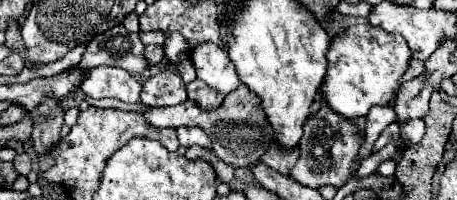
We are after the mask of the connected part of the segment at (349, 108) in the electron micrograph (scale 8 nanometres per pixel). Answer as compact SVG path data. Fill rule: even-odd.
M370 23L352 25L348 31L332 39L322 93L328 105L348 119L366 117L374 105L394 107L400 93L400 77L408 71L410 61L412 51L408 43L404 43L402 35L392 35L382 27L372 27Z

